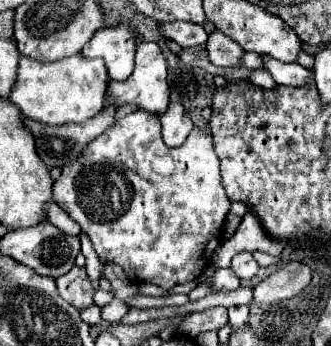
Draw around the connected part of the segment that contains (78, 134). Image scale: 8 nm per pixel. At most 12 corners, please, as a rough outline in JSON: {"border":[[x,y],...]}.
{"border":[[113,105],[59,127],[23,117],[47,167],[63,167],[115,125]]}

